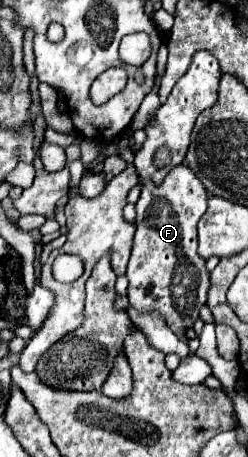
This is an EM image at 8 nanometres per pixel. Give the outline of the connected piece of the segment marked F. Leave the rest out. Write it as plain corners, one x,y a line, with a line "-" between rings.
181,164
175,166
163,182
145,182
145,186
141,186
141,196
135,208
137,232
131,250
131,260
127,266
129,304
141,312
157,310
165,314
165,320
173,332
185,332
185,328
189,328
199,316
199,308
205,304
209,290
209,272
205,270
205,260
197,254
197,222
207,210
207,190
197,180
193,170

